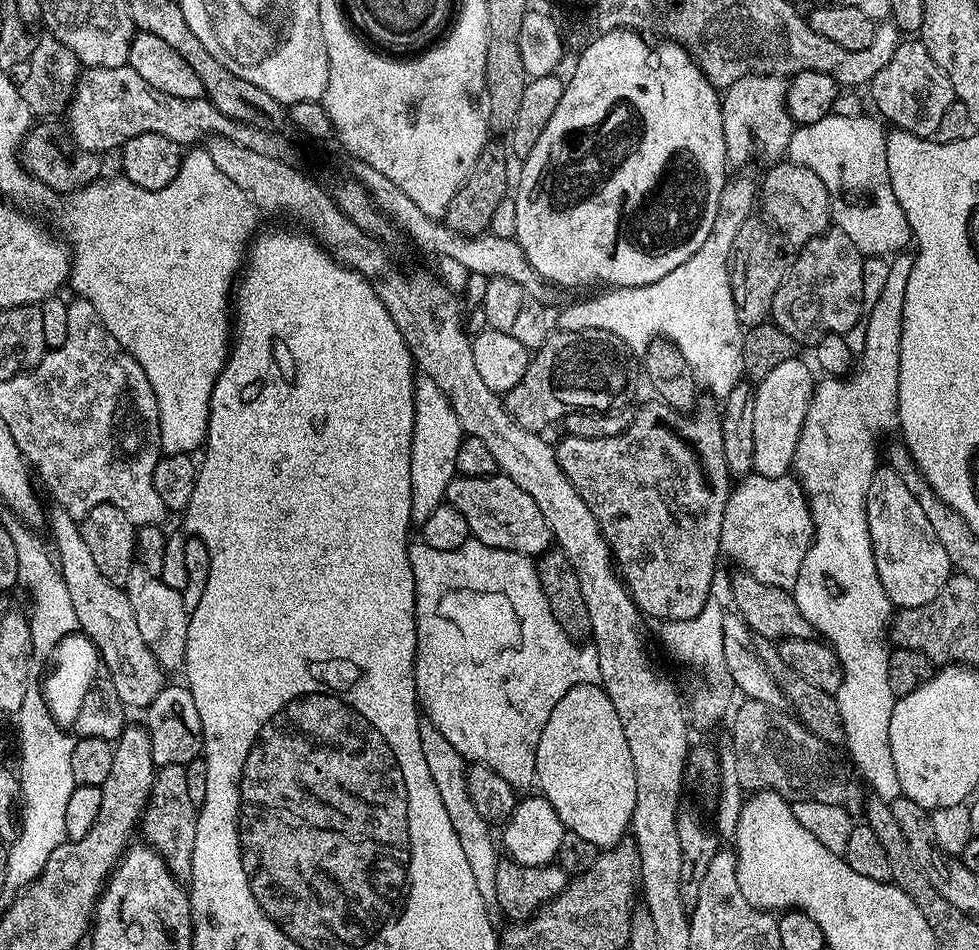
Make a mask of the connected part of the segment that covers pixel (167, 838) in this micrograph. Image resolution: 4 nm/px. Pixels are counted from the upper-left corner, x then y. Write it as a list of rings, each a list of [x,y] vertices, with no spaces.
[[[184,765],[157,768],[152,793],[142,817],[143,839],[149,848],[155,848],[177,880],[184,882],[191,877],[194,862],[194,838],[198,805],[190,802],[190,789],[186,783]]]

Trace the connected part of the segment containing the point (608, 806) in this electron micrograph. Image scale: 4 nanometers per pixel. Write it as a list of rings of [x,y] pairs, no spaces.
[[[599,683],[579,684],[566,690],[566,694],[562,694],[562,702],[550,710],[550,718],[546,718],[536,751],[535,783],[539,795],[548,799],[567,831],[578,834],[579,838],[593,843],[599,850],[613,848],[625,839],[632,822],[636,793],[634,758],[630,758],[630,746],[626,742],[618,710],[614,710],[614,702],[610,702]]]

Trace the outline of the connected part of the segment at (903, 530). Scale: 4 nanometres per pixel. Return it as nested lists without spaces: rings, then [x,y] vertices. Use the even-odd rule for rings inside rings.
[[[877,467],[866,494],[866,522],[874,550],[874,566],[892,605],[902,609],[930,602],[953,575],[950,554],[938,542],[938,534],[934,534],[934,526],[930,526],[922,506],[918,506],[918,498],[906,490],[906,482],[898,478],[894,469]]]

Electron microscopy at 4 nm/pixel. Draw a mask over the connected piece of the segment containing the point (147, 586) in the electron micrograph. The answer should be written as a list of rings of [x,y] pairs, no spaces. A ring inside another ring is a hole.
[[[134,566],[130,570],[130,574],[122,587],[124,593],[130,598],[130,607],[134,610],[134,619],[138,621],[138,630],[142,633],[142,640],[146,642],[146,646],[150,646],[150,652],[154,654],[154,658],[165,673],[179,673],[184,667],[184,659],[186,658],[186,634],[188,633],[188,617],[190,615],[184,605],[181,589],[171,588],[160,580],[159,576],[150,574],[139,566]]]

